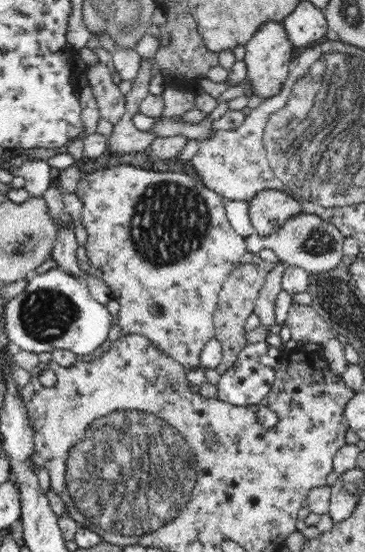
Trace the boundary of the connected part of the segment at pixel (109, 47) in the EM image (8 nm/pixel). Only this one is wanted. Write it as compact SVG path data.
M100 33L96 35L98 43L100 43L100 49L106 49L112 59L114 59L114 67L116 71L120 73L120 79L126 83L134 83L134 79L138 77L138 71L140 71L140 65L142 65L142 57L132 51L132 49L122 49L114 37L110 37L108 33Z

